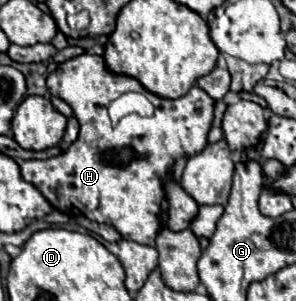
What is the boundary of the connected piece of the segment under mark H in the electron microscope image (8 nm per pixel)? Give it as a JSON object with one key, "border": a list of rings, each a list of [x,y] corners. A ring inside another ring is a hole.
{"border":[[[81,54],[77,58],[71,58],[63,64],[57,66],[53,74],[47,78],[47,88],[53,96],[65,100],[71,108],[75,118],[79,120],[79,138],[59,156],[47,158],[47,160],[23,160],[21,166],[21,176],[29,184],[33,184],[47,200],[49,204],[63,212],[63,214],[83,214],[89,220],[103,222],[113,226],[125,240],[133,240],[139,244],[149,244],[155,246],[155,236],[161,230],[161,200],[165,198],[165,178],[171,166],[175,164],[177,158],[185,156],[191,158],[199,154],[207,146],[207,136],[211,130],[213,122],[213,106],[215,100],[201,88],[193,86],[185,96],[177,100],[167,100],[159,98],[151,92],[147,92],[135,78],[129,76],[119,76],[111,74],[105,68],[103,56],[91,56],[91,54]],[[125,92],[141,92],[149,98],[149,102],[155,106],[155,114],[151,118],[145,116],[127,116],[121,118],[117,126],[111,126],[109,116],[107,116],[107,106],[113,102],[113,98],[119,98]],[[121,148],[131,148],[137,156],[129,160],[127,166],[115,166],[111,164],[111,156],[119,152]]]}

